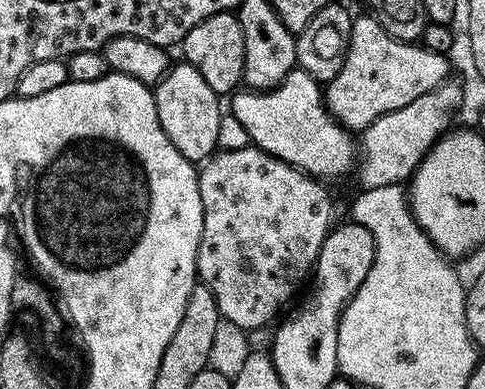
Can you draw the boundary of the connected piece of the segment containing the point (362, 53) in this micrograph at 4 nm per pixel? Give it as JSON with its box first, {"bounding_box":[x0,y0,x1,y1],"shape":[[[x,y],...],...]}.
{"bounding_box":[323,16,450,132],"shape":[[[372,16],[364,17],[354,17],[343,68],[323,90],[326,110],[350,132],[364,132],[385,113],[395,112],[424,93],[431,93],[450,77],[450,59],[446,55],[392,38]]]}

